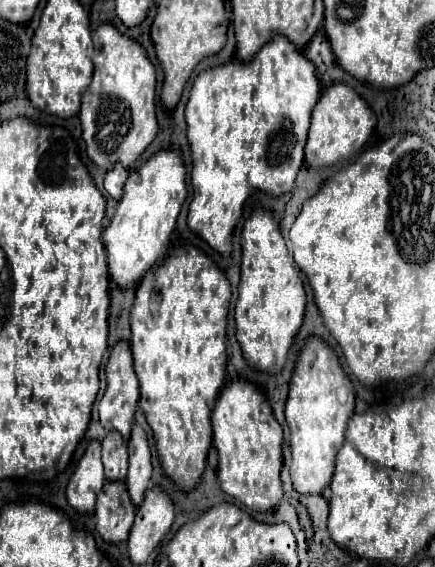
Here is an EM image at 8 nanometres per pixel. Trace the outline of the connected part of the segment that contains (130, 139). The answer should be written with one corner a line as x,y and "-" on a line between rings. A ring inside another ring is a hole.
104,22
94,30
92,42
94,42
94,56
92,56
94,76
92,76
90,86
82,94
82,106
80,106
80,114
78,114
86,150
88,150
88,156
104,170
112,170
112,166
116,162
122,162
126,168
130,168
130,164
134,164
140,158
140,154
146,150
146,146
154,140
154,136
158,132
156,106
154,106
156,68
150,62
144,46
140,42
136,42
134,38
124,36
110,22

